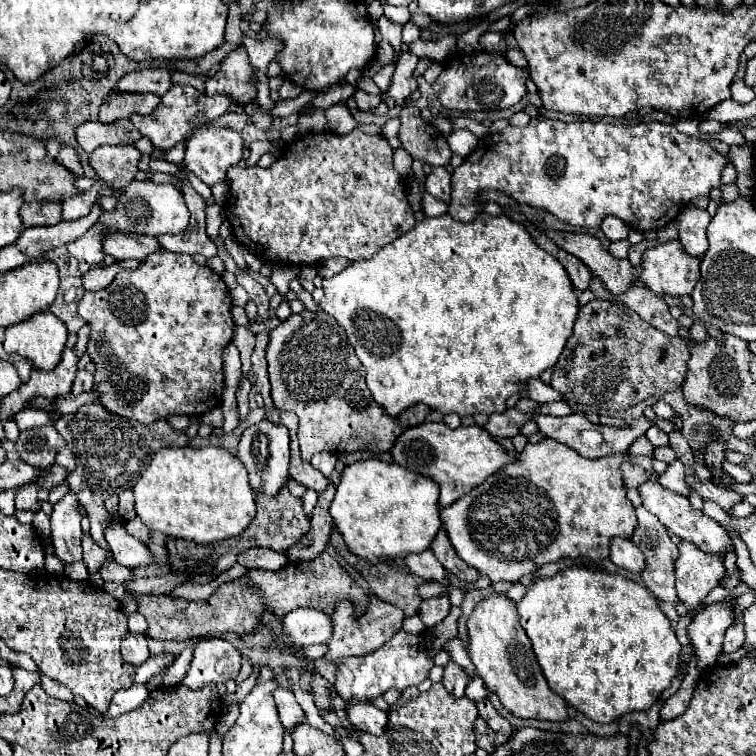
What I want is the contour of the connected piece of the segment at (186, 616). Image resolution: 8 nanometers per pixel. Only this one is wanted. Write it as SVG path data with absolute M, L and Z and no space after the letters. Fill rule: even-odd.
M322 552L322 556L314 560L290 562L276 572L250 570L244 578L222 584L210 598L198 602L188 602L170 594L134 594L132 598L138 604L138 612L148 620L148 634L156 640L190 640L200 636L220 636L228 630L252 632L258 628L258 618L264 612L266 604L272 606L278 616L284 616L296 608L316 608L330 616L334 612L334 604L342 598L354 600L358 614L362 614L368 604L366 592L328 552ZM248 582L252 582L254 588L246 588Z

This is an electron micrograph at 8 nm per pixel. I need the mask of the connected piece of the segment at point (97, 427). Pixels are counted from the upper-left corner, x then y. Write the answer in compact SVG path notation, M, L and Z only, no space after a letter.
M98 402L82 406L76 414L58 418L54 426L66 440L66 446L74 452L76 468L68 472L66 480L78 494L80 504L86 506L86 512L90 512L90 535L101 548L108 548L103 532L110 518L106 508L102 508L102 500L112 494L120 494L126 488L132 488L140 472L150 464L154 452L164 446L186 446L190 440L184 430L172 428L166 420L156 420L144 426L136 420L122 418L102 408L102 404Z

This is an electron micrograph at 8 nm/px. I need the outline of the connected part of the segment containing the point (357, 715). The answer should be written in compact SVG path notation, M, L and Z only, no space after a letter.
M358 700L348 702L346 712L350 722L368 734L382 736L388 728L388 712L376 708L374 704L358 704Z

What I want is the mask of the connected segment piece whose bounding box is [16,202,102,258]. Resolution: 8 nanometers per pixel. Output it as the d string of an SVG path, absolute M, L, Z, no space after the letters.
M96 202L90 210L90 214L78 218L78 220L68 220L60 222L56 226L42 226L42 228L24 228L22 236L16 240L16 246L28 256L28 258L40 258L44 252L64 246L72 240L78 240L86 230L90 230L92 224L100 218L102 208Z

